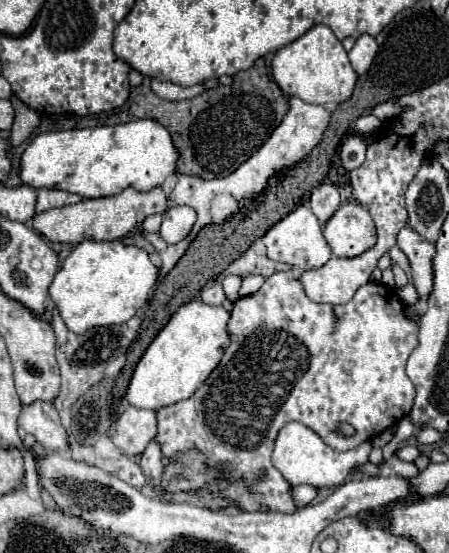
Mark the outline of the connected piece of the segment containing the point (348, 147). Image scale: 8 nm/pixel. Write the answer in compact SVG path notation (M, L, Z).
M350 135L340 149L342 165L346 171L352 171L364 163L366 157L366 141L360 135Z

